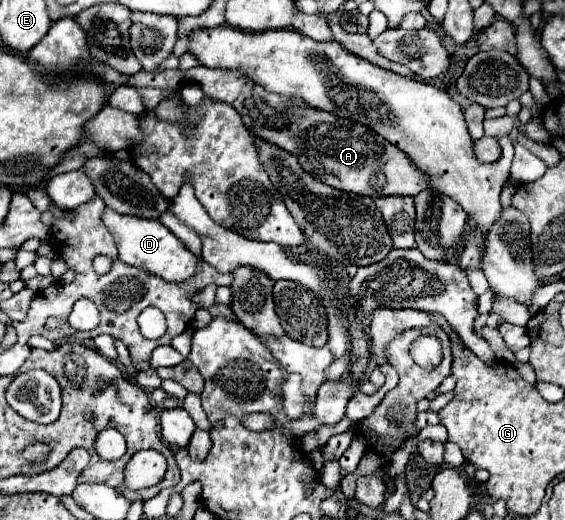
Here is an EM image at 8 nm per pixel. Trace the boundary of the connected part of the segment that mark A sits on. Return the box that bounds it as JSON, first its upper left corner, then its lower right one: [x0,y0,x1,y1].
[128,66,428,198]

